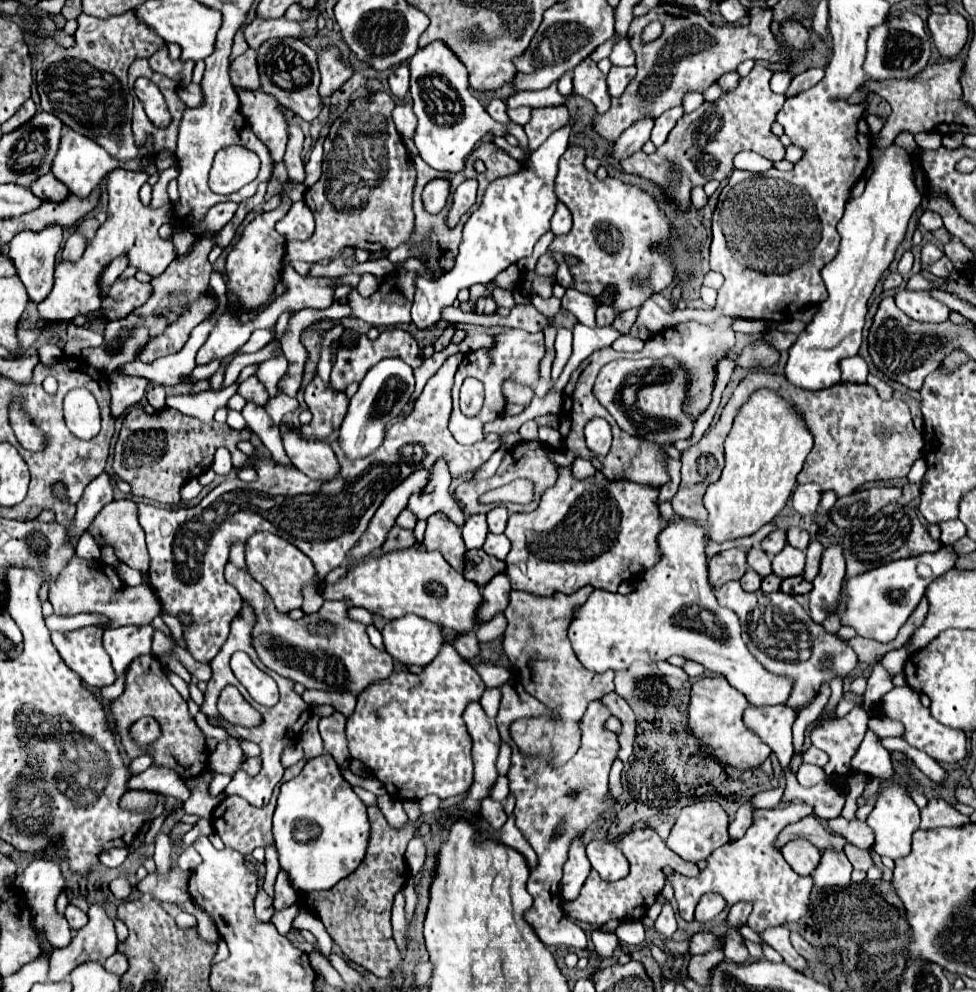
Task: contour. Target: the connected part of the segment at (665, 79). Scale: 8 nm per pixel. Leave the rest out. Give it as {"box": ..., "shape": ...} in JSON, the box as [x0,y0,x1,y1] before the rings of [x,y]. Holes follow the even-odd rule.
{"box":[594,4,794,140],"shape":[[[660,4],[648,14],[634,18],[626,38],[636,54],[638,74],[620,98],[612,98],[610,110],[596,116],[594,130],[606,140],[618,140],[620,132],[632,126],[638,118],[648,114],[658,118],[664,110],[682,106],[686,92],[704,92],[704,88],[716,82],[724,72],[736,70],[736,66],[748,58],[792,66],[794,60],[776,42],[770,32],[770,22],[772,10],[752,8],[752,20],[748,26],[712,26],[702,14],[674,4]],[[652,20],[660,20],[664,24],[664,32],[658,40],[640,46],[640,34]]]}

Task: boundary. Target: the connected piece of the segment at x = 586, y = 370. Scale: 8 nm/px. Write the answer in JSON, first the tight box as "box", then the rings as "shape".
{"box":[562,346,626,458],"shape":[[[610,346],[608,348],[602,348],[602,350],[596,350],[592,356],[588,356],[574,372],[572,372],[572,376],[570,376],[570,382],[566,384],[566,388],[564,388],[564,414],[566,414],[566,420],[564,420],[564,426],[562,426],[562,436],[564,436],[564,446],[566,446],[566,450],[572,450],[572,452],[576,452],[580,458],[590,458],[590,456],[594,456],[590,450],[588,450],[588,446],[586,446],[586,442],[584,442],[584,426],[592,420],[592,418],[596,418],[596,416],[602,416],[602,418],[610,418],[610,414],[600,406],[600,402],[596,400],[596,396],[594,396],[594,392],[592,392],[592,388],[594,388],[594,380],[596,380],[596,376],[598,376],[598,372],[600,372],[600,368],[604,366],[604,364],[608,364],[608,362],[612,362],[612,360],[618,360],[618,358],[624,358],[626,354],[620,354],[620,352],[616,352],[616,350],[612,350]]]}

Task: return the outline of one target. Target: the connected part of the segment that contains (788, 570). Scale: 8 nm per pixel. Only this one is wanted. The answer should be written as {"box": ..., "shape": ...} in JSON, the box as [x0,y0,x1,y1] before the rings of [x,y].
{"box":[772,544,804,578],"shape":[[[786,544],[774,558],[772,558],[772,570],[780,578],[800,576],[804,572],[804,552],[792,548]]]}

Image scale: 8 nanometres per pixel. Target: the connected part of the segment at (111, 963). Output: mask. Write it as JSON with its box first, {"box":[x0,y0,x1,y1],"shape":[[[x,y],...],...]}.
{"box":[104,952,128,976],"shape":[[[116,952],[116,954],[112,954],[112,956],[104,962],[104,968],[106,968],[108,972],[112,972],[112,974],[122,976],[122,974],[128,970],[128,958],[126,958],[124,954]]]}

